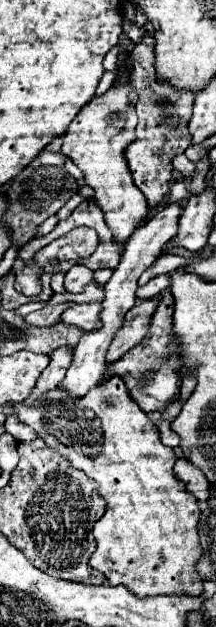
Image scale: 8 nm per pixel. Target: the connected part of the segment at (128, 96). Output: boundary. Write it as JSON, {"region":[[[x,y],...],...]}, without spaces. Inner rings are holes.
{"region":[[[126,85],[110,87],[104,95],[94,97],[90,103],[86,103],[80,109],[80,113],[74,117],[68,131],[64,133],[64,145],[62,145],[62,153],[68,155],[82,169],[86,185],[90,185],[94,189],[94,199],[96,199],[98,207],[104,211],[106,225],[110,227],[110,231],[120,247],[126,245],[132,231],[142,221],[146,221],[146,217],[150,213],[148,201],[142,195],[142,191],[134,185],[132,173],[124,159],[126,145],[130,145],[130,141],[134,141],[134,127],[136,127],[134,105],[136,105],[136,101],[138,101],[138,95],[134,93],[134,89],[130,89]],[[114,111],[120,113],[120,119],[108,121],[108,115]]]}

